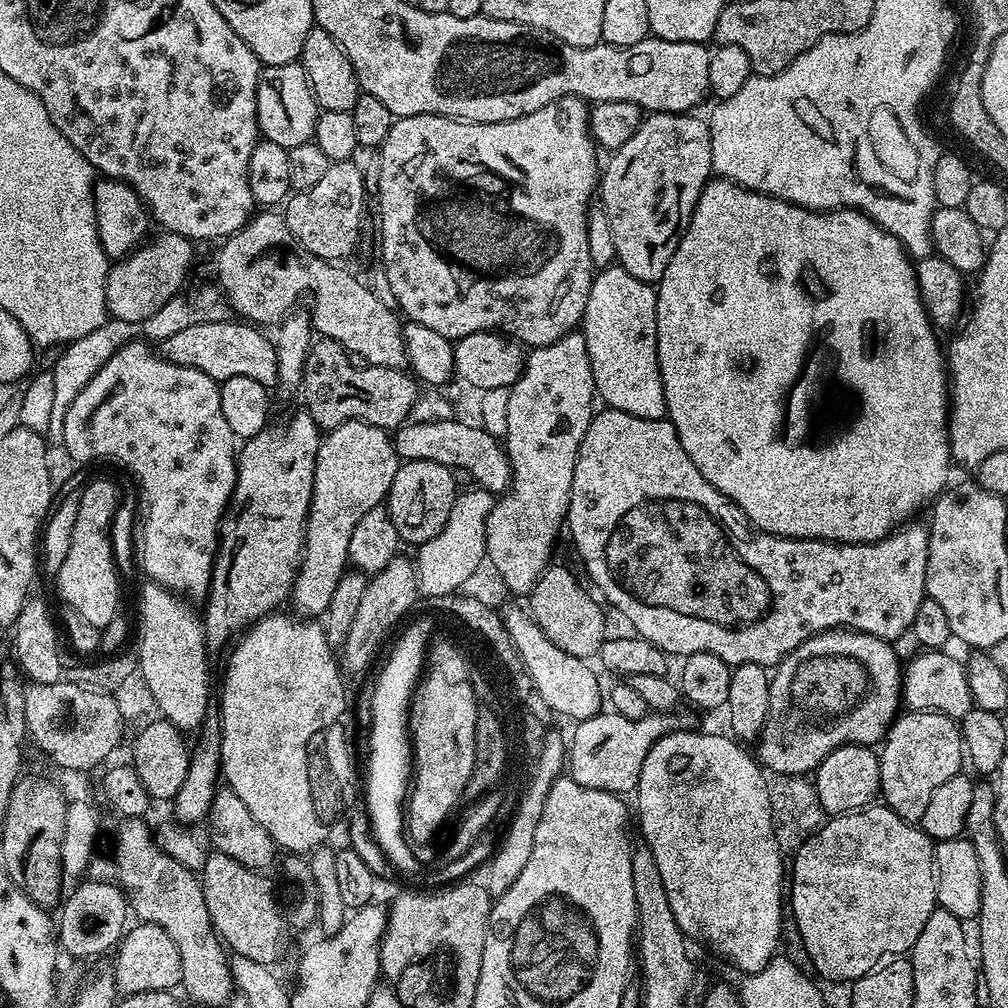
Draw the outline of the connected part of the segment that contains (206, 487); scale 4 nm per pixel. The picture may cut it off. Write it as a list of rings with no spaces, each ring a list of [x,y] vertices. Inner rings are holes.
[[[136,338],[124,344],[117,352],[105,362],[94,378],[80,394],[74,399],[65,418],[65,453],[72,460],[92,460],[95,456],[109,456],[112,460],[121,460],[134,475],[140,479],[139,491],[142,493],[142,532],[144,528],[144,545],[138,548],[138,564],[144,567],[147,579],[154,584],[161,584],[169,592],[175,592],[181,598],[192,602],[200,602],[208,595],[208,587],[212,581],[212,562],[216,559],[216,545],[220,543],[220,522],[224,513],[232,503],[232,491],[236,485],[236,462],[238,459],[238,440],[233,436],[226,418],[222,415],[222,402],[220,401],[220,384],[212,380],[202,370],[194,370],[190,366],[178,366],[161,358],[154,351],[151,343]]]

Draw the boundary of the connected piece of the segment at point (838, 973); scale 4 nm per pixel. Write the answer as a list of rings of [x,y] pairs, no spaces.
[[[876,802],[859,812],[836,814],[829,822],[821,823],[820,827],[803,841],[804,844],[796,852],[796,857],[790,860],[794,870],[794,886],[792,887],[792,901],[794,902],[794,918],[798,922],[798,930],[802,934],[804,949],[808,955],[808,964],[816,967],[815,975],[821,981],[846,980],[854,982],[871,972],[885,958],[896,958],[901,954],[911,953],[914,942],[918,942],[918,934],[922,934],[922,926],[926,926],[926,918],[936,907],[936,873],[934,871],[934,841],[924,832],[923,828],[915,824],[907,824],[894,810],[883,803]]]

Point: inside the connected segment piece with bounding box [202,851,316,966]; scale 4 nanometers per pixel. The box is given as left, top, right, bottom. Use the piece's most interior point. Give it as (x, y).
(248, 915)

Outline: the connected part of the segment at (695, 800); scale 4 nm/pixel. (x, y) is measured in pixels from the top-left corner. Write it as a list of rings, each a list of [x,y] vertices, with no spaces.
[[[673,730],[667,736],[663,736],[654,747],[646,754],[646,762],[642,762],[642,774],[640,780],[636,783],[636,791],[634,799],[636,799],[636,808],[640,811],[640,832],[643,843],[654,854],[654,862],[658,862],[658,874],[662,874],[662,886],[666,886],[666,898],[670,898],[670,910],[674,914],[674,922],[678,922],[681,932],[689,941],[701,940],[708,948],[713,948],[718,955],[724,960],[729,960],[736,968],[741,968],[741,973],[751,974],[761,972],[771,960],[777,955],[778,945],[780,944],[780,899],[778,898],[778,890],[782,886],[782,870],[785,868],[785,861],[780,861],[780,848],[776,845],[776,836],[778,837],[777,828],[772,825],[772,807],[770,806],[770,794],[768,793],[769,777],[766,775],[765,769],[758,763],[757,757],[747,752],[743,743],[737,742],[731,735],[715,736],[712,732],[696,732],[697,730]]]

